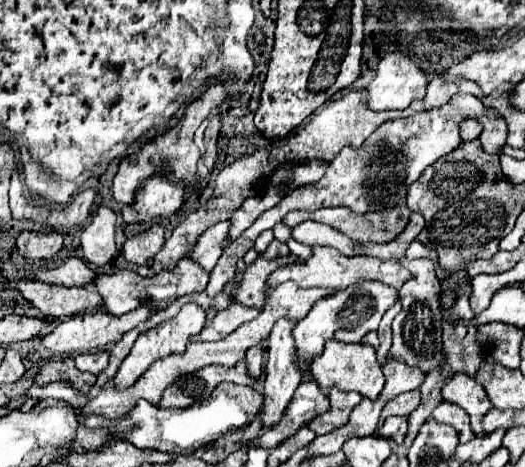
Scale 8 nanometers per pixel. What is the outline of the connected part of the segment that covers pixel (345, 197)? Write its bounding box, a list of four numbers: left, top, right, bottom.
[211,92,509,292]

